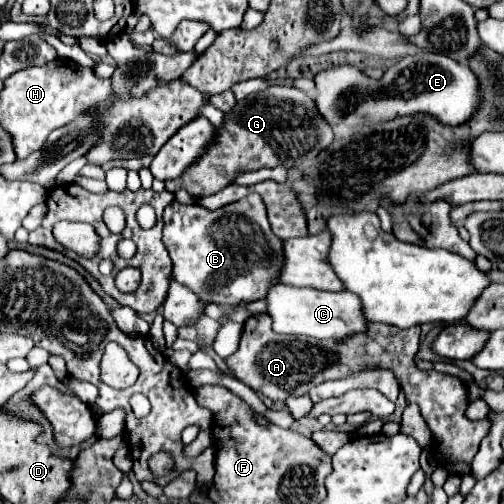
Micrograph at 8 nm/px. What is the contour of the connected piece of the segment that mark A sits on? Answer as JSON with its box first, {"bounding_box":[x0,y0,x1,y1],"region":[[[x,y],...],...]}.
{"bounding_box":[225,314,489,462],"region":[[[257,314],[245,322],[239,350],[233,356],[225,358],[225,364],[237,380],[251,386],[265,398],[281,402],[285,402],[289,396],[303,396],[313,386],[333,378],[343,378],[361,370],[387,368],[395,374],[401,388],[405,390],[407,402],[419,404],[421,414],[435,436],[435,442],[443,446],[445,456],[441,458],[441,462],[471,462],[475,452],[479,450],[481,438],[489,432],[489,420],[471,422],[465,418],[465,408],[469,404],[467,386],[461,384],[459,378],[439,372],[419,372],[419,368],[415,366],[415,354],[419,350],[420,342],[420,325],[399,330],[387,324],[367,324],[365,332],[347,336],[339,342],[303,336],[283,336],[271,332],[271,318],[267,314]]]}

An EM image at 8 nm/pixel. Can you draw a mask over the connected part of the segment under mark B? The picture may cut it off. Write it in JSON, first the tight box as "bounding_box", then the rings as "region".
{"bounding_box":[163,196,283,306],"region":[[[245,196],[213,212],[199,204],[185,206],[173,200],[167,214],[163,244],[173,262],[173,278],[179,284],[195,292],[203,302],[219,306],[249,304],[265,296],[275,272],[279,272],[279,264],[283,264],[283,242],[271,232],[259,196]]]}

